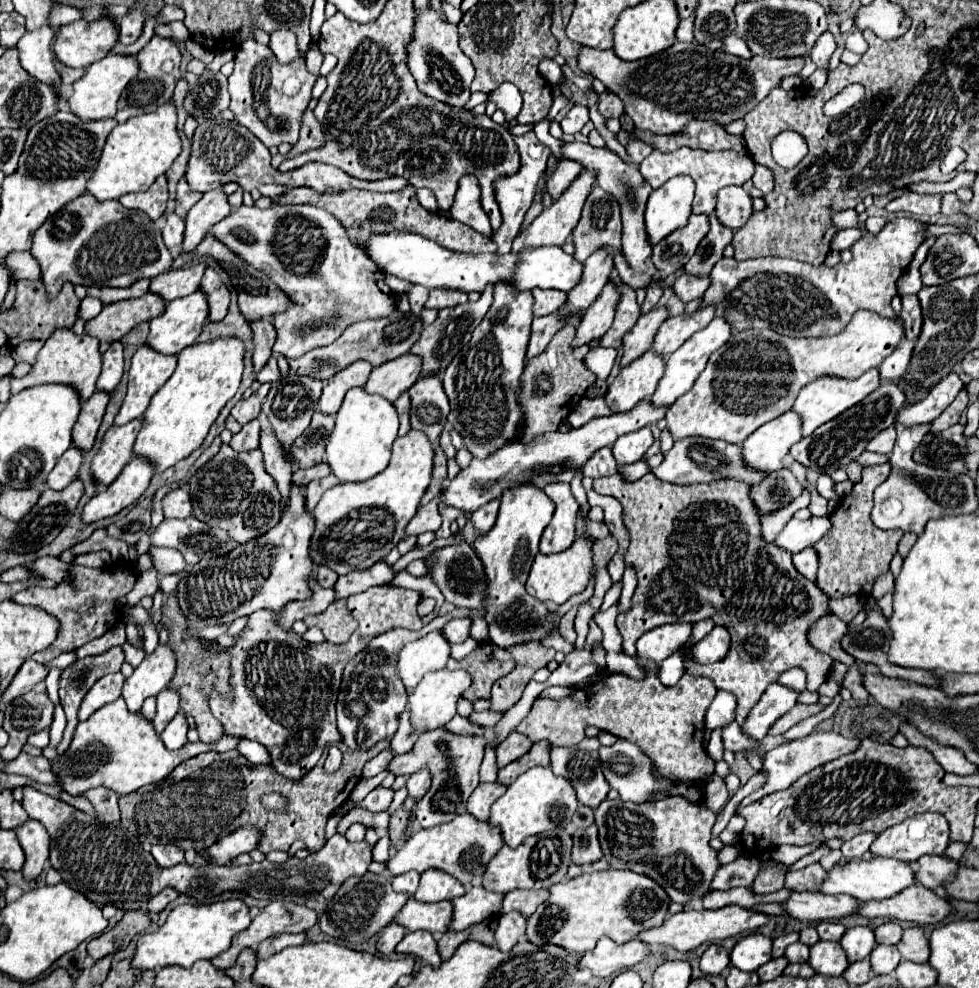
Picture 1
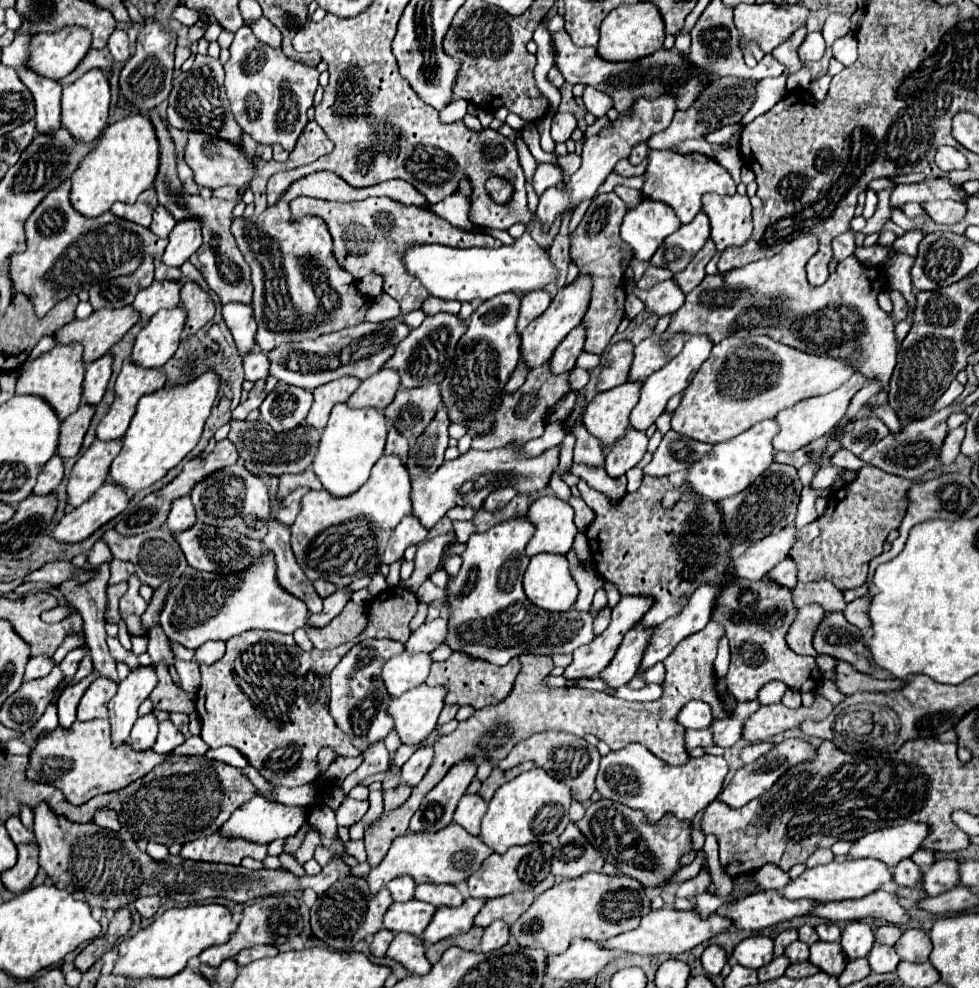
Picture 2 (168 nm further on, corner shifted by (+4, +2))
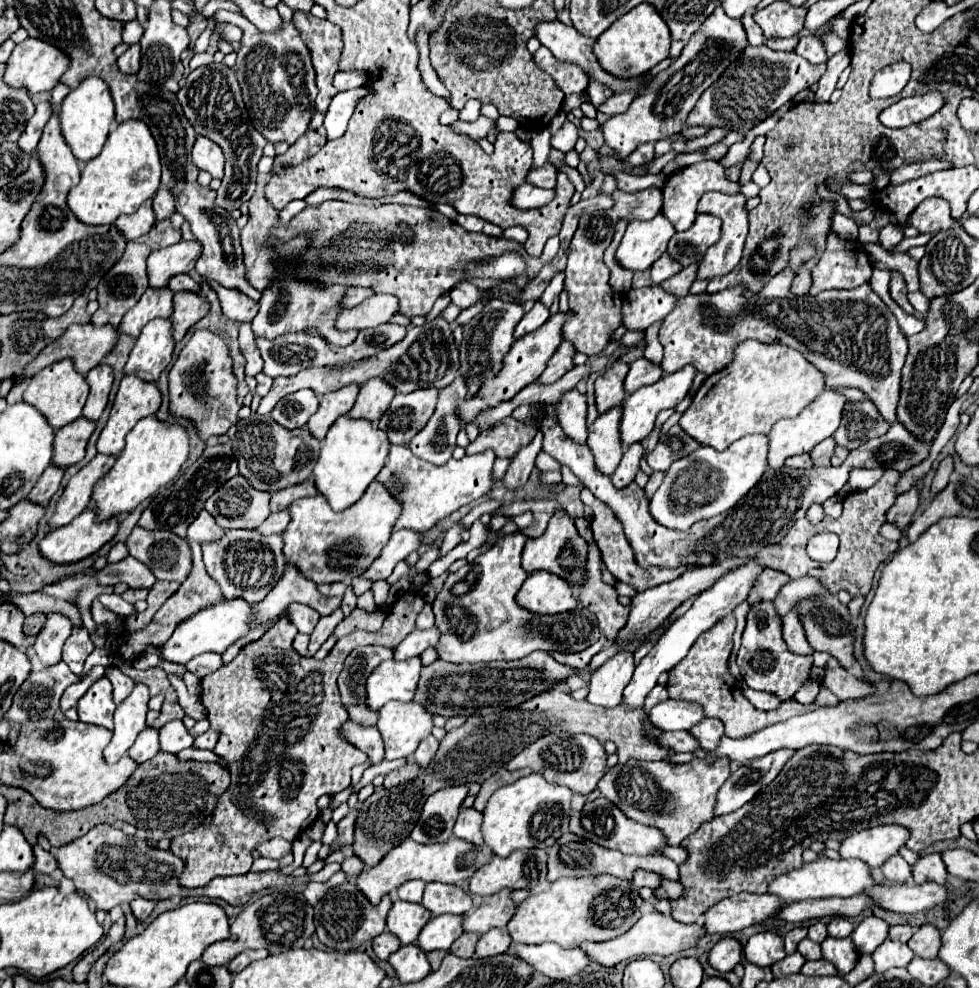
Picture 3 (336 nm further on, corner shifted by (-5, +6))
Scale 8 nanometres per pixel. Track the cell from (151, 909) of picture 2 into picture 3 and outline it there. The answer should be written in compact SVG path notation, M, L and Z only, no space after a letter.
M136 898L136 900L130 904L132 914L134 914L134 918L136 918L138 922L144 922L144 920L148 918L148 914L154 910L154 906L156 906L156 902L146 900L146 898Z

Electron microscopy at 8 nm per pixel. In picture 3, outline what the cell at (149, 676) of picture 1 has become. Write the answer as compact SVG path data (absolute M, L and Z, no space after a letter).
M136 684L132 694L116 708L114 736L110 744L104 748L104 760L108 764L118 762L130 750L136 736L146 728L148 700L150 700L148 688L144 684Z

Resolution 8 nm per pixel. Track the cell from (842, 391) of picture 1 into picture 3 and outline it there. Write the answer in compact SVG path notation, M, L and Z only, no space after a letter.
M824 390L820 394L820 398L816 398L814 402L810 402L796 418L778 420L772 426L770 434L768 434L768 466L772 470L778 470L778 468L784 466L786 458L810 452L818 442L830 438L836 432L836 428L840 426L844 404L846 404L846 398L840 392L836 392L836 390Z

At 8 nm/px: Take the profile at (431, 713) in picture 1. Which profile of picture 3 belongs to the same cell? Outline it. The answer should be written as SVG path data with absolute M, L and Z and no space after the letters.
M386 702L378 710L378 724L384 738L384 760L408 758L418 742L432 730L432 714L416 702Z

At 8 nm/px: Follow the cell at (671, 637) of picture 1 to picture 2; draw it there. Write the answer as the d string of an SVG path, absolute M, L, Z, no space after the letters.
M633 628L625 634L615 658L599 674L611 688L627 684L637 674L639 658L643 658L643 650L647 650L647 640L651 640L651 630L653 628Z

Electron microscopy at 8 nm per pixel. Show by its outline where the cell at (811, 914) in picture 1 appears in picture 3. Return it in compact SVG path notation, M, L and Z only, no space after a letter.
M742 892L710 906L710 910L702 914L702 928L706 934L738 932L756 922L764 922L782 906L784 902L774 894L756 896Z

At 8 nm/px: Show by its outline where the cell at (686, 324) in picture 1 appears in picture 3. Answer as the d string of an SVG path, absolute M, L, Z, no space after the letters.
M640 358L640 360L632 362L630 364L630 372L628 372L626 380L624 380L626 394L636 392L640 386L648 386L652 382L658 382L660 380L660 374L662 374L662 368L660 366L654 366L646 358Z

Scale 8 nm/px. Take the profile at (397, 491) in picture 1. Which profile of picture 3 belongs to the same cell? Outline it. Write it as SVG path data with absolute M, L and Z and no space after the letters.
M372 482L364 496L344 512L334 512L326 498L316 494L300 498L290 504L290 524L284 530L282 554L290 566L294 566L304 578L322 582L350 582L364 572L386 546L392 526L400 516L400 502L388 494L388 490Z

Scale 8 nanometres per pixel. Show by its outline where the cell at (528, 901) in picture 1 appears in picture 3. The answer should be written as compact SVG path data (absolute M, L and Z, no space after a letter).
M500 890L482 902L474 912L462 918L464 932L486 934L492 928L506 928L508 920L512 918L516 904L510 900L512 890Z

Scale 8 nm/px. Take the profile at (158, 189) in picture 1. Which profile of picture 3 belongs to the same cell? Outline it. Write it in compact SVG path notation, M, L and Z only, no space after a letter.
M146 200L134 214L130 216L120 216L114 226L124 234L124 238L128 240L136 240L140 236L144 236L152 224L156 222L154 212L152 212L152 200Z

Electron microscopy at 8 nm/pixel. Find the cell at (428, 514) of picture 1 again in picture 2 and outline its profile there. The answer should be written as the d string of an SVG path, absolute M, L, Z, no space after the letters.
M405 516L405 518L397 524L397 528L395 528L395 532L393 532L389 544L387 544L387 550L385 550L383 558L381 558L381 562L391 564L393 560L401 558L403 552L405 552L405 548L411 546L411 544L423 542L423 540L427 538L427 532L429 532L429 530L423 528L423 524L419 522L419 518L415 518L415 516Z

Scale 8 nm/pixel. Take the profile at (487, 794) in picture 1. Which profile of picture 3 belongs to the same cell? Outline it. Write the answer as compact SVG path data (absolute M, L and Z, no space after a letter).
M474 808L460 810L452 834L460 840L472 842L474 846L482 846L484 838L482 838L482 832L480 832L480 824L482 824L482 814L478 810L474 810Z

